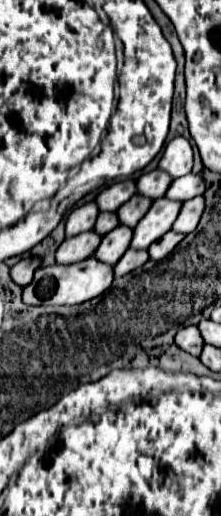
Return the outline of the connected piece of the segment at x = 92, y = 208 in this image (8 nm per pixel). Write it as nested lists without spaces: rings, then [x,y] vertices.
[[[90,201],[90,203],[84,203],[82,207],[76,207],[68,215],[68,221],[66,221],[66,237],[74,237],[78,233],[84,233],[84,231],[94,229],[94,223],[96,223],[98,213],[100,211],[98,211],[96,201]]]

